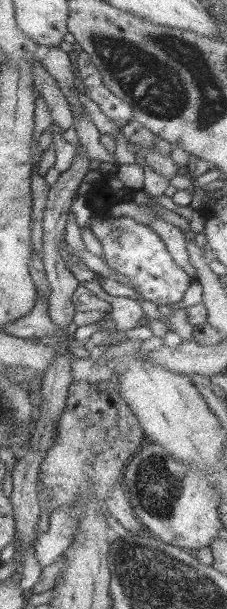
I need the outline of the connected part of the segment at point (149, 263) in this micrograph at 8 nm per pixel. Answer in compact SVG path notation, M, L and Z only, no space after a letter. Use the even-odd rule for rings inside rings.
M112 168L102 170L102 177L91 184L91 189L85 197L91 207L91 217L94 219L90 227L91 237L98 240L102 246L103 258L109 267L131 279L131 283L137 287L138 293L142 294L148 301L156 303L164 310L170 309L174 304L180 303L184 293L193 283L194 279L172 258L166 250L162 239L150 226L139 224L128 216L115 218L110 208L116 203L135 198L136 193L128 191L123 196L122 191L114 190L107 184L106 176L110 176Z

